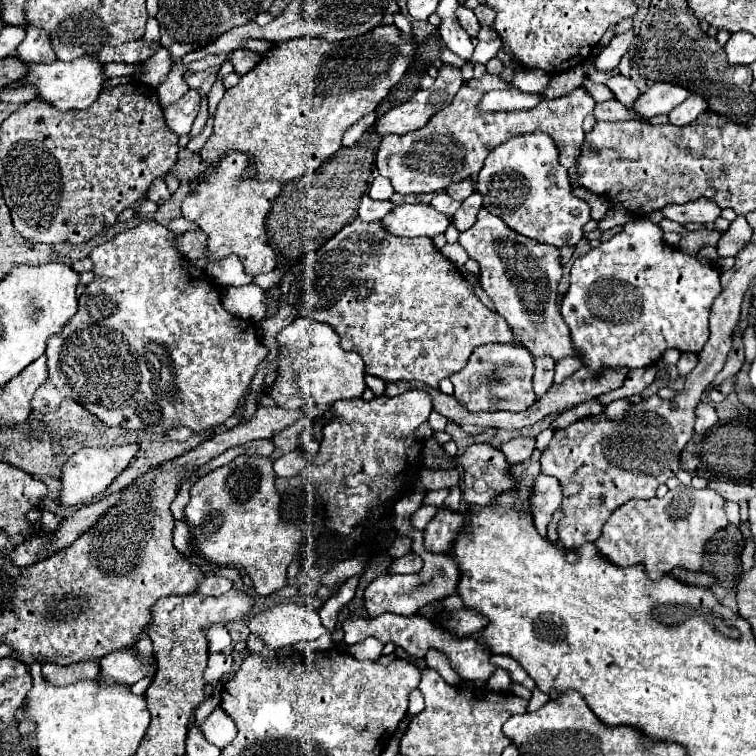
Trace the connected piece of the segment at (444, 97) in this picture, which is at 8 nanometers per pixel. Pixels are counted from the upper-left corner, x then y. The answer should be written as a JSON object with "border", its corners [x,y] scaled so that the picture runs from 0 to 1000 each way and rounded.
{"border":[[[585,86],[579,91],[574,115],[565,119],[554,118],[542,134],[516,144],[508,155],[497,160],[495,165],[497,173],[503,179],[516,179],[516,176],[534,179],[540,173],[550,173],[561,168],[571,152],[577,152],[590,139],[595,139],[611,110],[614,107],[606,89]]]}

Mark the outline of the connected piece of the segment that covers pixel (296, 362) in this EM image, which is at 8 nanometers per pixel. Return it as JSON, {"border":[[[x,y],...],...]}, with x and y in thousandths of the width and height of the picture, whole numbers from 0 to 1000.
{"border":[[[389,422],[381,433],[368,440],[370,462],[386,472],[389,491],[394,491],[397,522],[407,536],[442,536],[450,528],[474,528],[484,517],[481,507],[481,478],[474,467],[455,464],[450,459],[447,440],[429,427],[410,422]]]}

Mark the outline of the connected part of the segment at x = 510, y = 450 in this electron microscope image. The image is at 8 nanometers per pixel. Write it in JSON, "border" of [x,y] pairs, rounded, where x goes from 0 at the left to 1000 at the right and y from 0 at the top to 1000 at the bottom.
{"border":[[[680,578],[680,581],[675,581],[672,586],[667,586],[661,591],[661,597],[667,599],[667,604],[675,615],[696,610],[704,602],[706,594],[709,594],[706,578]]]}

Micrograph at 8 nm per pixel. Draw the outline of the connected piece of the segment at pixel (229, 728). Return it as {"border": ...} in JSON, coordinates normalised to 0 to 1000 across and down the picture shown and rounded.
{"border":[[[286,938],[283,943],[278,943],[265,959],[265,964],[270,975],[291,991],[296,991],[312,975],[312,959],[310,954],[304,954],[304,948],[294,938]]]}

